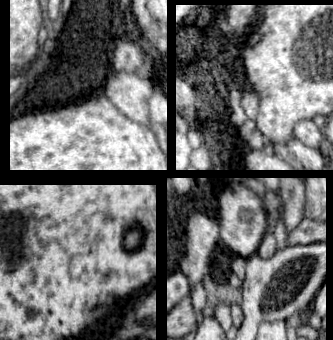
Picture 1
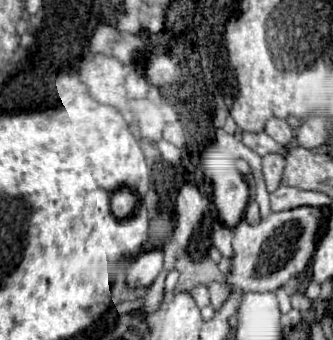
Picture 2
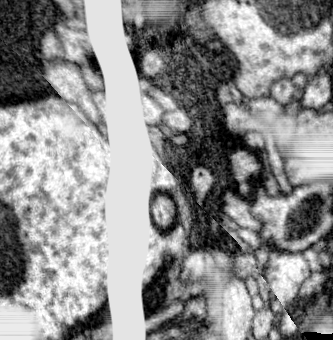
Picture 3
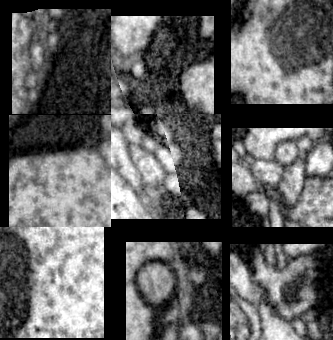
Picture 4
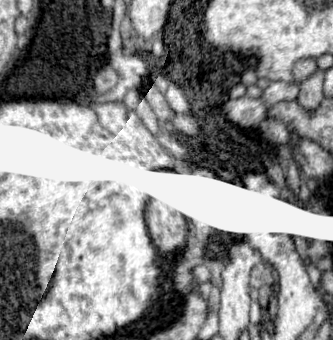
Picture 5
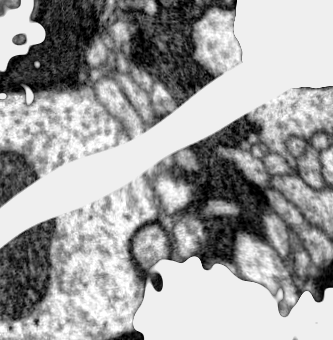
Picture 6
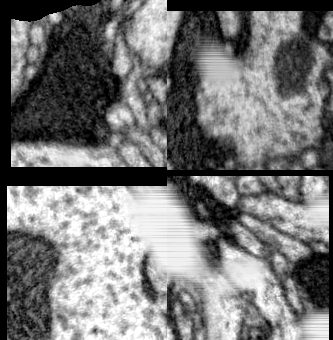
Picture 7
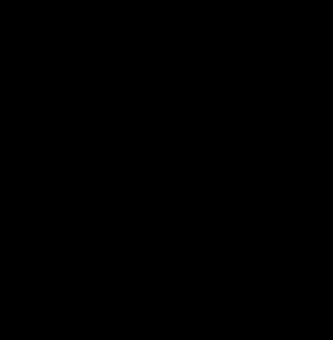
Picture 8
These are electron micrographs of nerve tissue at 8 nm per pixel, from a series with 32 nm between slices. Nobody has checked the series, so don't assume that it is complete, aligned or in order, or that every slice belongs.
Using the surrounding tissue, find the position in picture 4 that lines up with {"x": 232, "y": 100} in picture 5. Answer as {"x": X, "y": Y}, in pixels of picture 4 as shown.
{"x": 212, "y": 136}

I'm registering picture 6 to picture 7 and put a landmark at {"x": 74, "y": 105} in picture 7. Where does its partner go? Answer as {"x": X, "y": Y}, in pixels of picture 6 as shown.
{"x": 60, "y": 56}

